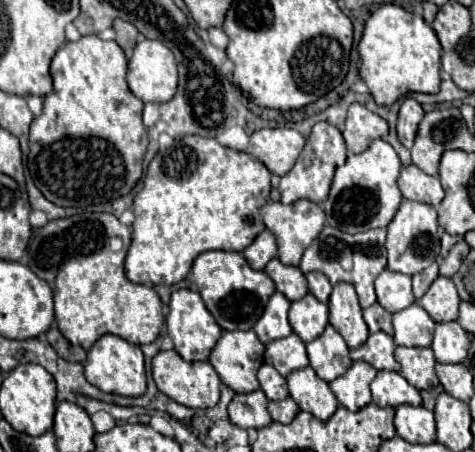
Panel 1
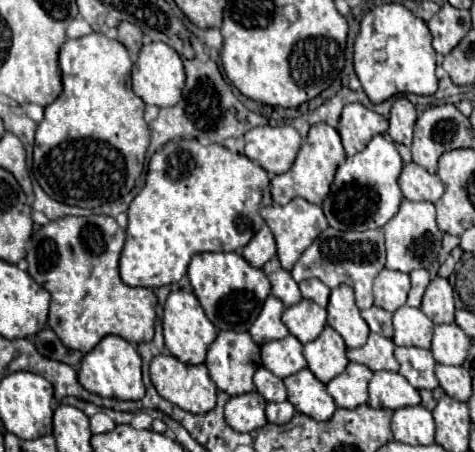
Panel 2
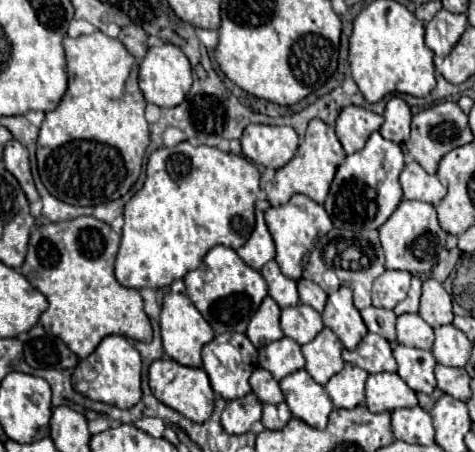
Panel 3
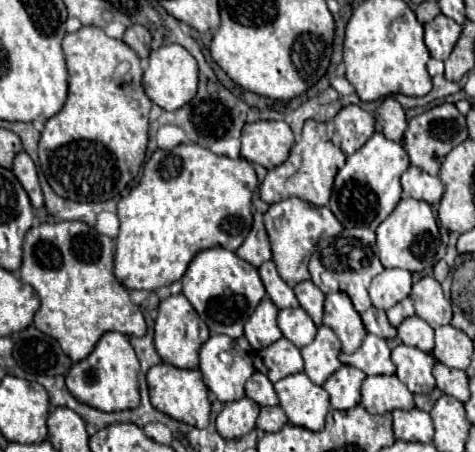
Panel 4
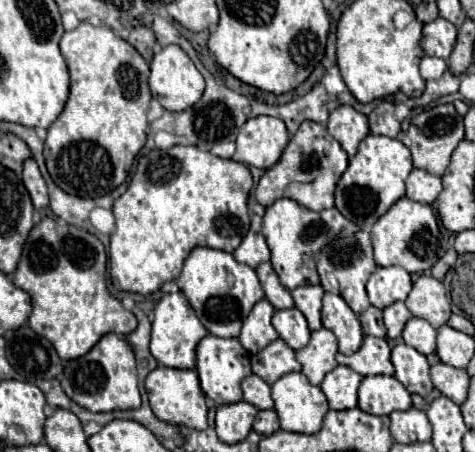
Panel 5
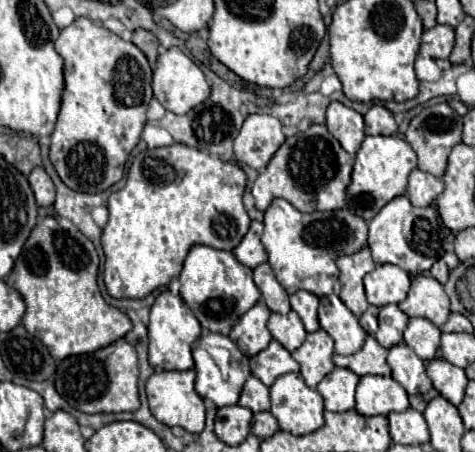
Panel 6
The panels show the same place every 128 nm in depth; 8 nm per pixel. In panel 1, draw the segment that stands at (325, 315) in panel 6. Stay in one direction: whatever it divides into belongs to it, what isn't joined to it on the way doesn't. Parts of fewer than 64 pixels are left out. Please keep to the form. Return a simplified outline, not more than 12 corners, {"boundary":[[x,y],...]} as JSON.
{"boundary":[[334,286],[330,324],[348,348],[368,340],[368,326],[356,290]]}

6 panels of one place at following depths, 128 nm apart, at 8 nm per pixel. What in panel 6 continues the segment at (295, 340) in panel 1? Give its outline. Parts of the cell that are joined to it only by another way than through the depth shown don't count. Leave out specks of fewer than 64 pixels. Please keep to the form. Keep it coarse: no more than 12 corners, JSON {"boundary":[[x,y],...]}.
{"boundary":[[280,342],[250,358],[250,370],[266,386],[300,366]]}

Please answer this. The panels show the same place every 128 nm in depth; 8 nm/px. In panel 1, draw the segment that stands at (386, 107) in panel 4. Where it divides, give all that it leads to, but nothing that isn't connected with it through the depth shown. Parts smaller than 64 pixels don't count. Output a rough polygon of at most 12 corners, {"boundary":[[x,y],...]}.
{"boundary":[[414,98],[402,102],[398,140],[412,148],[424,110]]}

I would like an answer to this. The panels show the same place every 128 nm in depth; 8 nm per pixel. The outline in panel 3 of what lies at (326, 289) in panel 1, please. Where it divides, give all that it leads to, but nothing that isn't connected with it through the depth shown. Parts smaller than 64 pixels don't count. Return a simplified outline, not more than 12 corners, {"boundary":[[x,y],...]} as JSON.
{"boundary":[[298,280],[304,304],[324,310],[328,294],[312,280]]}

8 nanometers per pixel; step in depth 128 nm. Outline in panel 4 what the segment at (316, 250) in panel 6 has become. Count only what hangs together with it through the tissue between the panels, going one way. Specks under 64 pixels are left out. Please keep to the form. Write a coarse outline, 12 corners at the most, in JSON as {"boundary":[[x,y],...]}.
{"boundary":[[296,196],[272,204],[264,226],[272,260],[296,286],[302,260],[324,230],[342,224],[330,208]]}

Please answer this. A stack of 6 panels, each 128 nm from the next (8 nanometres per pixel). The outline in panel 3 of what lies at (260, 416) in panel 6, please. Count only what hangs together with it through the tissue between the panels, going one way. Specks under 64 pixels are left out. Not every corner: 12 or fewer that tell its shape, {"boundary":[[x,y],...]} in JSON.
{"boundary":[[286,402],[264,404],[262,424],[280,430],[292,418]]}

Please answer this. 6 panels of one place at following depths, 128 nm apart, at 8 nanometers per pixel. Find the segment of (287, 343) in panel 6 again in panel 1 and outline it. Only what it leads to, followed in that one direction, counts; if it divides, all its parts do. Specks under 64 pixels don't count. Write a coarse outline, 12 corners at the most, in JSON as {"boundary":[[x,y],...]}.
{"boundary":[[312,294],[292,302],[288,320],[302,342],[328,326],[328,306]]}

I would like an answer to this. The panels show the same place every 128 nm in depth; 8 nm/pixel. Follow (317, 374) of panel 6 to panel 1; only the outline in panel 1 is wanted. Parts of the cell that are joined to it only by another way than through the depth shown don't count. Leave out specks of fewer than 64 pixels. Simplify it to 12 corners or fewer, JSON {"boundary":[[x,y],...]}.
{"boundary":[[332,326],[308,342],[310,366],[326,382],[352,366]]}

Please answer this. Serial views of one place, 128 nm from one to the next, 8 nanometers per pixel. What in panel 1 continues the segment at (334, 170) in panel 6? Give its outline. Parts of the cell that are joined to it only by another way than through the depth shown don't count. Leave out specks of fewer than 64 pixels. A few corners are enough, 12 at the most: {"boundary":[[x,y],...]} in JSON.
{"boundary":[[318,122],[294,168],[282,176],[284,204],[324,202],[346,158],[340,130]]}

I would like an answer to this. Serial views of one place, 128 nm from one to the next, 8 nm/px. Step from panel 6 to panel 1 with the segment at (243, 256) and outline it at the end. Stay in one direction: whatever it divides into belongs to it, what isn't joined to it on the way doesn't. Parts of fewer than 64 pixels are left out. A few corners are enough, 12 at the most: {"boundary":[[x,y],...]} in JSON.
{"boundary":[[260,232],[244,250],[248,264],[262,270],[276,258],[276,238]]}

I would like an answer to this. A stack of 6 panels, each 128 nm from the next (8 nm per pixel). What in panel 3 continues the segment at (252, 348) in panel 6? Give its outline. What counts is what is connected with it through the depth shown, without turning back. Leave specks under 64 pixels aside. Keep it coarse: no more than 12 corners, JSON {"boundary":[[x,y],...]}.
{"boundary":[[264,298],[246,336],[256,348],[280,340],[280,306]]}

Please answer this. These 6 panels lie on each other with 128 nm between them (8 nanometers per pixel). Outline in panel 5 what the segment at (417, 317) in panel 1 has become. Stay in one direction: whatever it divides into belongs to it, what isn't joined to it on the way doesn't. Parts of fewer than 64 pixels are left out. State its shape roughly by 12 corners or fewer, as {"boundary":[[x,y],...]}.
{"boundary":[[410,318],[402,338],[420,354],[436,350],[436,330]]}

